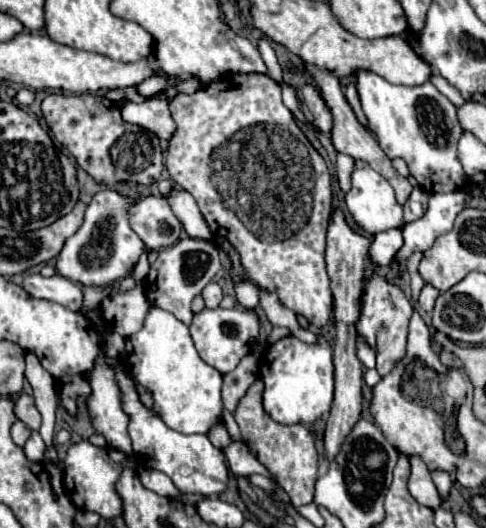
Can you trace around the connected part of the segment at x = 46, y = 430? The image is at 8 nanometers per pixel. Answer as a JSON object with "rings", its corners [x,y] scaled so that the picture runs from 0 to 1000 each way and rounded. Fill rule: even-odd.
{"rings":[[[68,669],[51,672],[51,714],[68,733],[68,752],[76,759],[80,782],[88,790],[88,805],[80,813],[97,854],[93,854],[93,877],[121,877],[117,869],[117,854],[109,843],[109,805],[113,805],[113,775],[117,775],[117,741],[113,741],[113,718],[93,706],[93,699],[84,695],[84,688],[76,684],[76,676],[68,676]]]}

